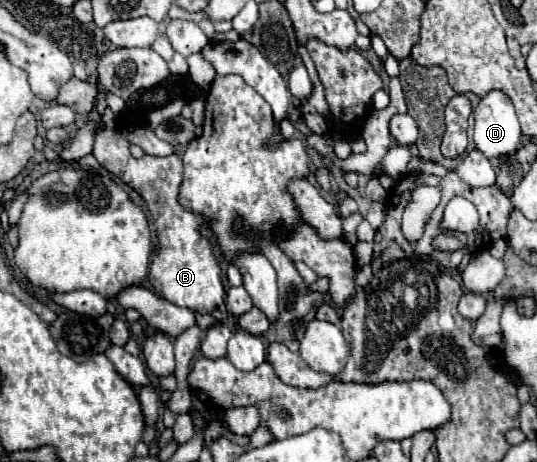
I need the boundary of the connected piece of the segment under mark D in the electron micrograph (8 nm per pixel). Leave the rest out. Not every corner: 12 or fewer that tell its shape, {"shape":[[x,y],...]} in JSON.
{"shape":[[487,93],[473,141],[487,157],[515,153],[521,129],[511,101]]}

